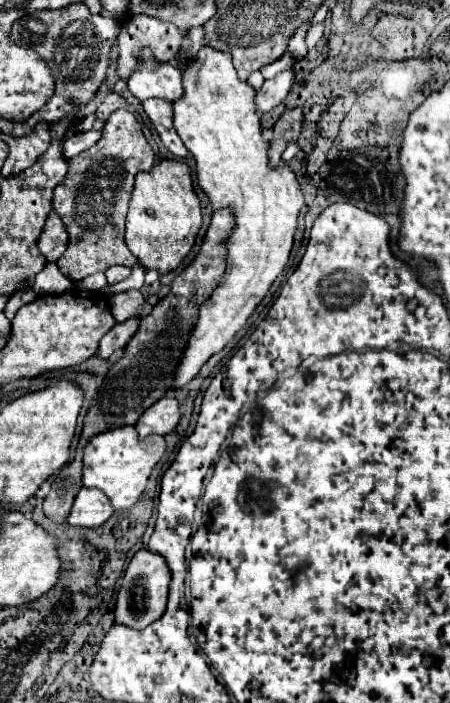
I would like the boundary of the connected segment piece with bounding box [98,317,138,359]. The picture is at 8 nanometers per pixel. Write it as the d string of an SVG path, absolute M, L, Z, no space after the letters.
M128 319L120 325L114 325L112 331L108 331L104 335L104 339L100 341L100 347L98 347L98 357L102 359L110 359L118 349L124 349L124 345L132 339L132 333L136 333L138 329L138 319Z

